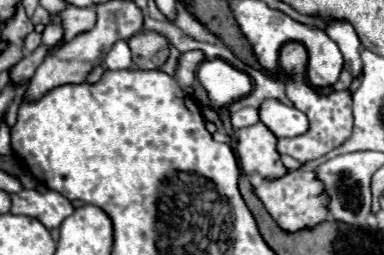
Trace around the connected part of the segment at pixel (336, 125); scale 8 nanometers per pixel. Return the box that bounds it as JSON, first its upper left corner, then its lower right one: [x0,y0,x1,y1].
[278,41,352,163]

